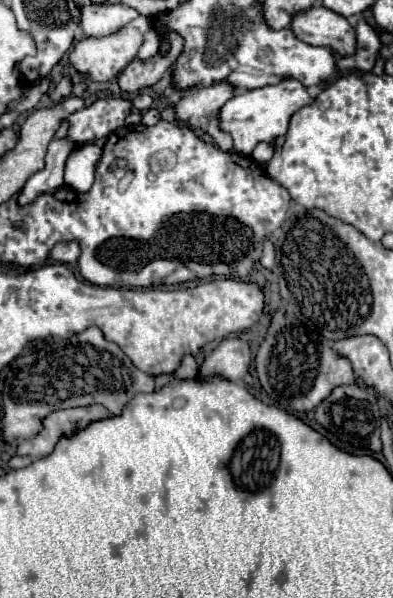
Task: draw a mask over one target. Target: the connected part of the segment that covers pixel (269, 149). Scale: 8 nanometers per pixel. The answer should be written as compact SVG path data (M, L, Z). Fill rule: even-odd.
M259 143L259 145L253 149L251 157L253 157L255 161L259 161L259 163L267 163L267 161L273 157L273 145L271 145L271 143Z

